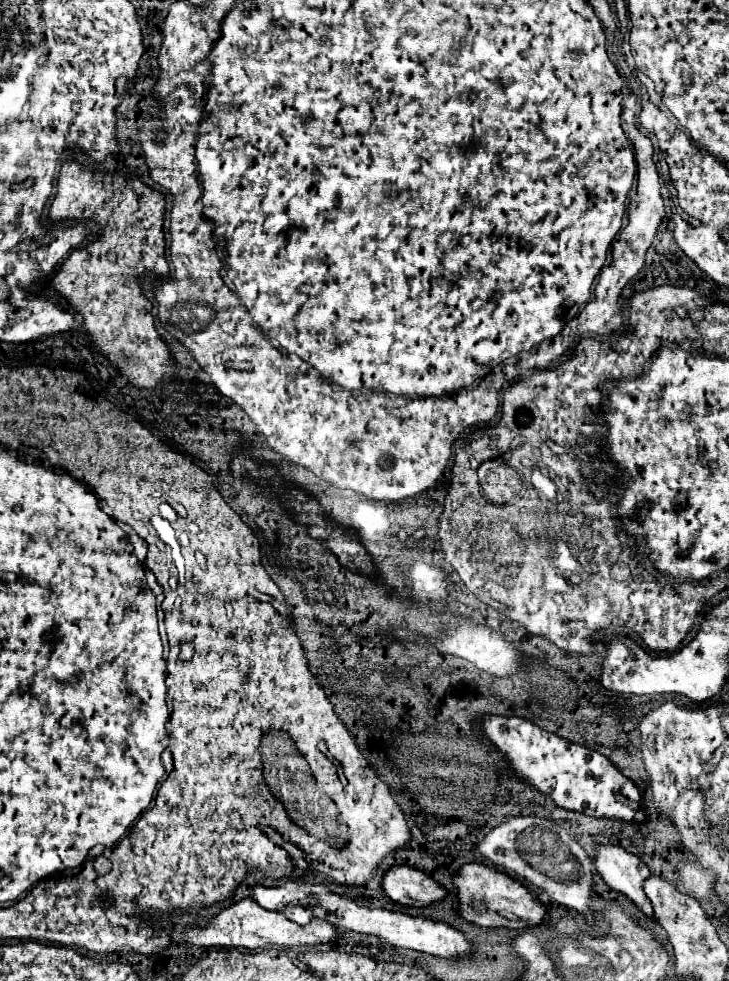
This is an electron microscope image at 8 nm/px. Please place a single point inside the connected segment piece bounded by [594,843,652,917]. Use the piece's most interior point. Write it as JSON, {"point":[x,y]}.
{"point":[624,872]}

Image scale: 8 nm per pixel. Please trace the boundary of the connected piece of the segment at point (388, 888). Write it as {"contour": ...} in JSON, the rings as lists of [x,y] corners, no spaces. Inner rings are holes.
{"contour":[[[394,865],[384,871],[382,889],[392,901],[410,907],[432,905],[446,895],[446,889],[440,887],[432,877],[408,865]]]}

